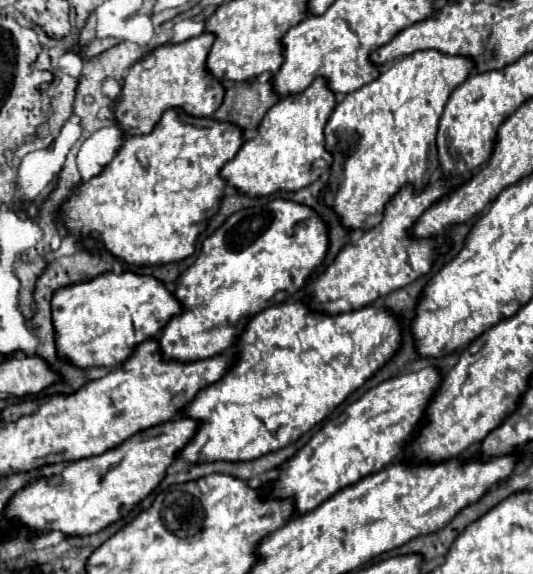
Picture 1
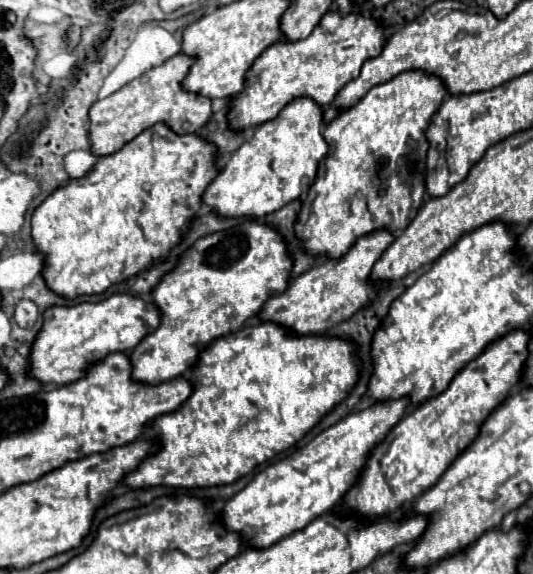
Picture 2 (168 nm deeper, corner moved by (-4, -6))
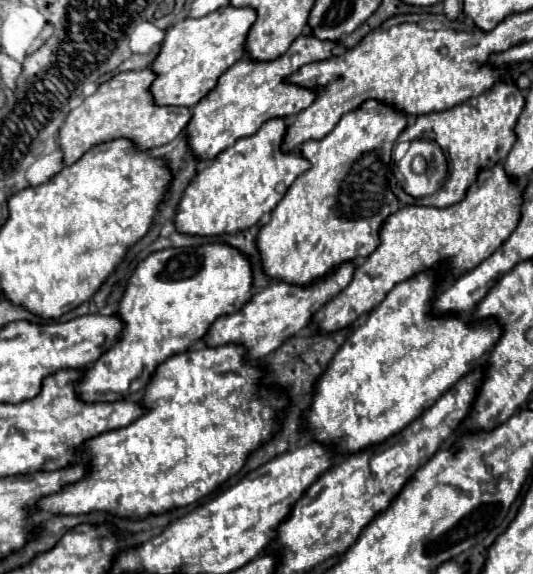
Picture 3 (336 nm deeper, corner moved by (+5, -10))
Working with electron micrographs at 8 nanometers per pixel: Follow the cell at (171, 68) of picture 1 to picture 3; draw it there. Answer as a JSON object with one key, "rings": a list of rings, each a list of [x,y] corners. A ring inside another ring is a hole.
{"rings":[[[152,69],[118,73],[106,83],[102,83],[94,95],[86,97],[76,109],[72,109],[60,131],[64,163],[66,165],[76,163],[90,147],[112,139],[120,139],[120,137],[134,139],[134,143],[144,151],[156,149],[174,141],[190,123],[192,111],[188,107],[158,105],[150,91],[150,85],[154,79],[156,79],[156,73]]]}

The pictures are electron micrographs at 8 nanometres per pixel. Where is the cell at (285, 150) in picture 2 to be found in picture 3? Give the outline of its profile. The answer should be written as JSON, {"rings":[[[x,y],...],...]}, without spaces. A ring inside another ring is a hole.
{"rings":[[[274,117],[254,135],[238,139],[232,147],[214,157],[210,167],[200,169],[180,201],[180,213],[174,217],[176,231],[204,237],[236,233],[256,225],[262,215],[274,211],[294,179],[312,167],[302,153],[282,151],[286,129],[286,119]]]}

